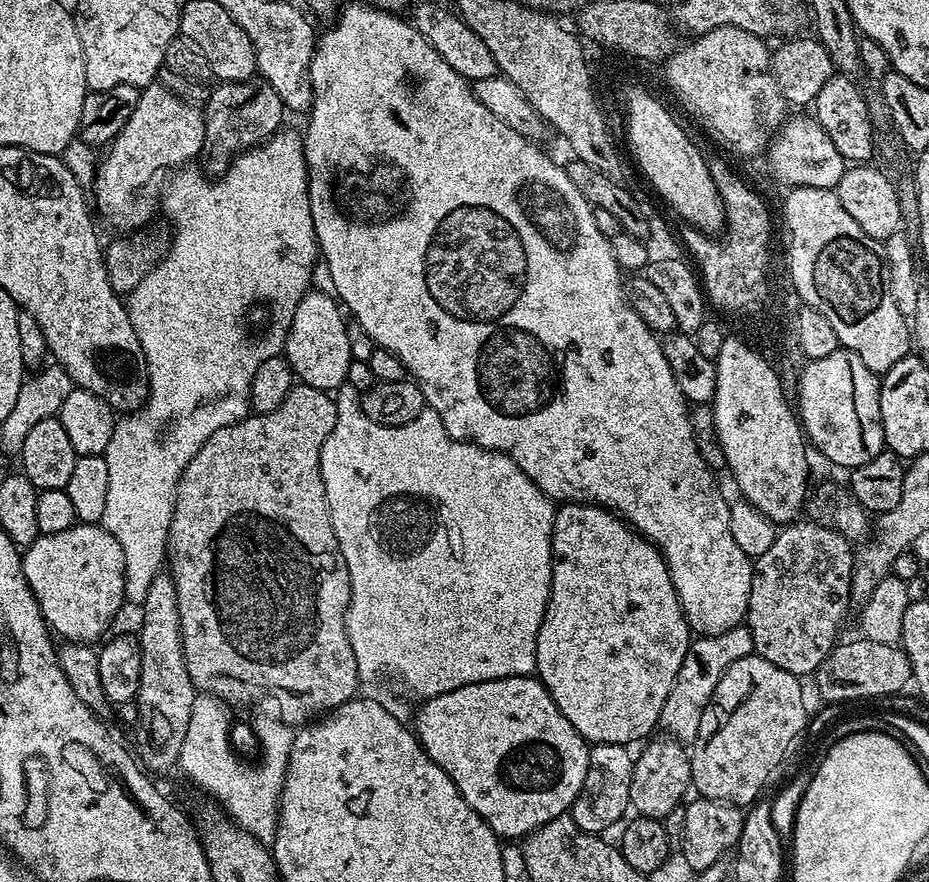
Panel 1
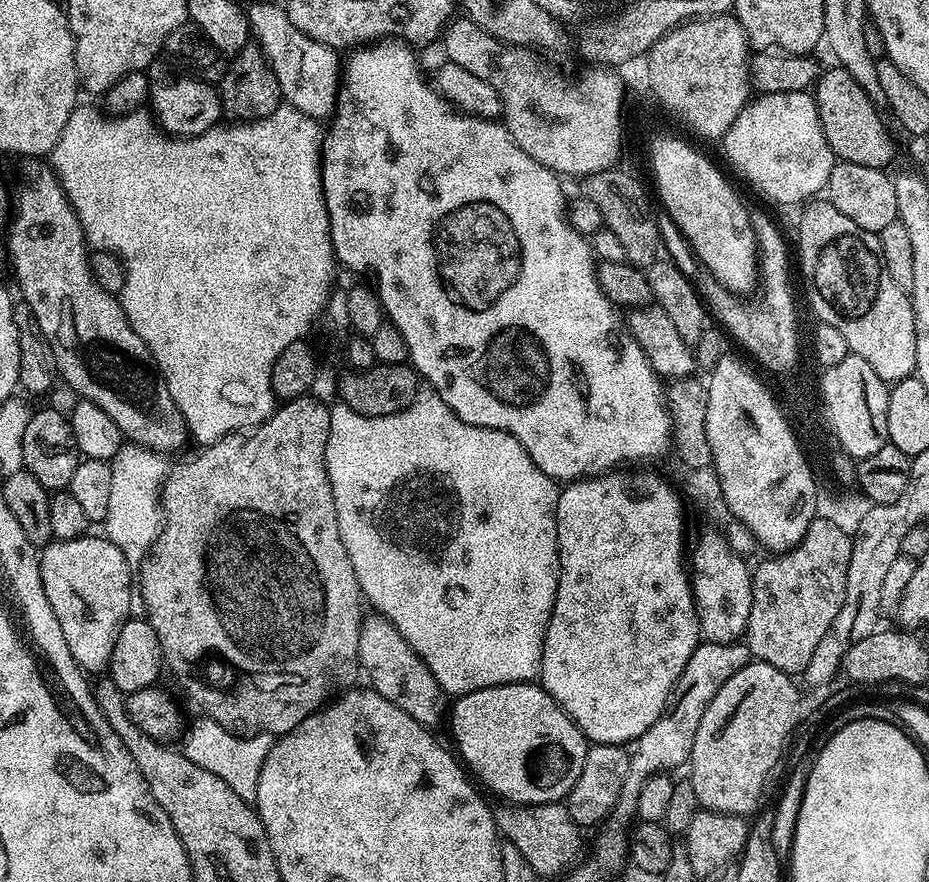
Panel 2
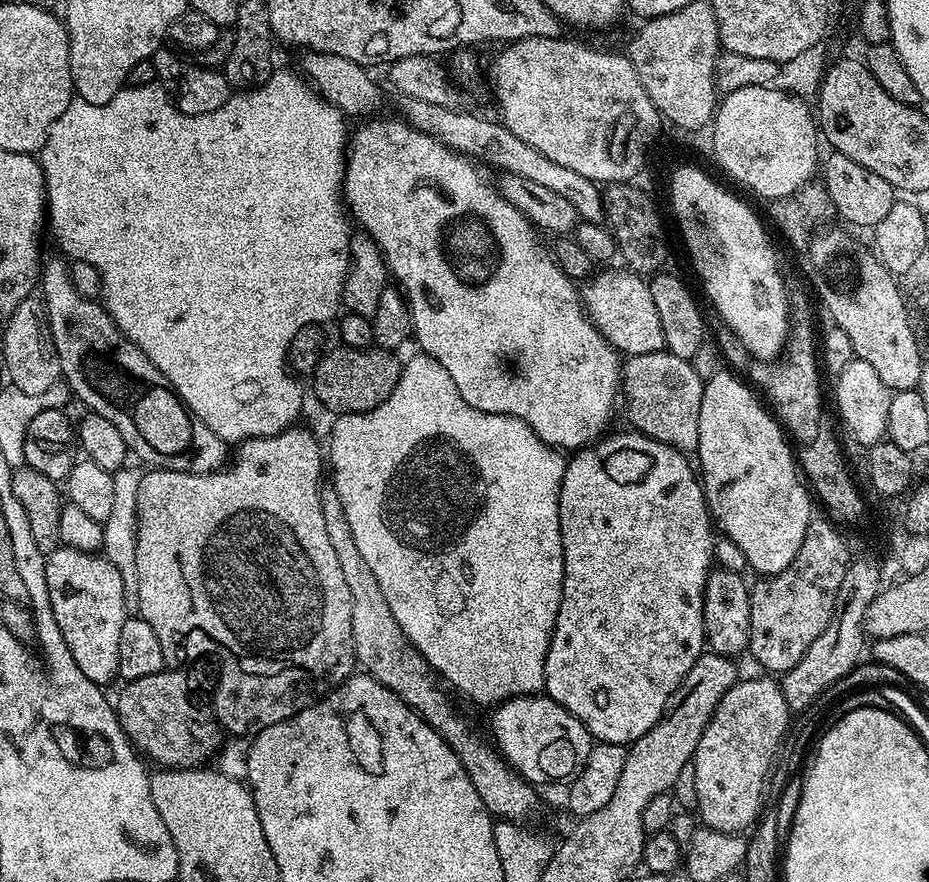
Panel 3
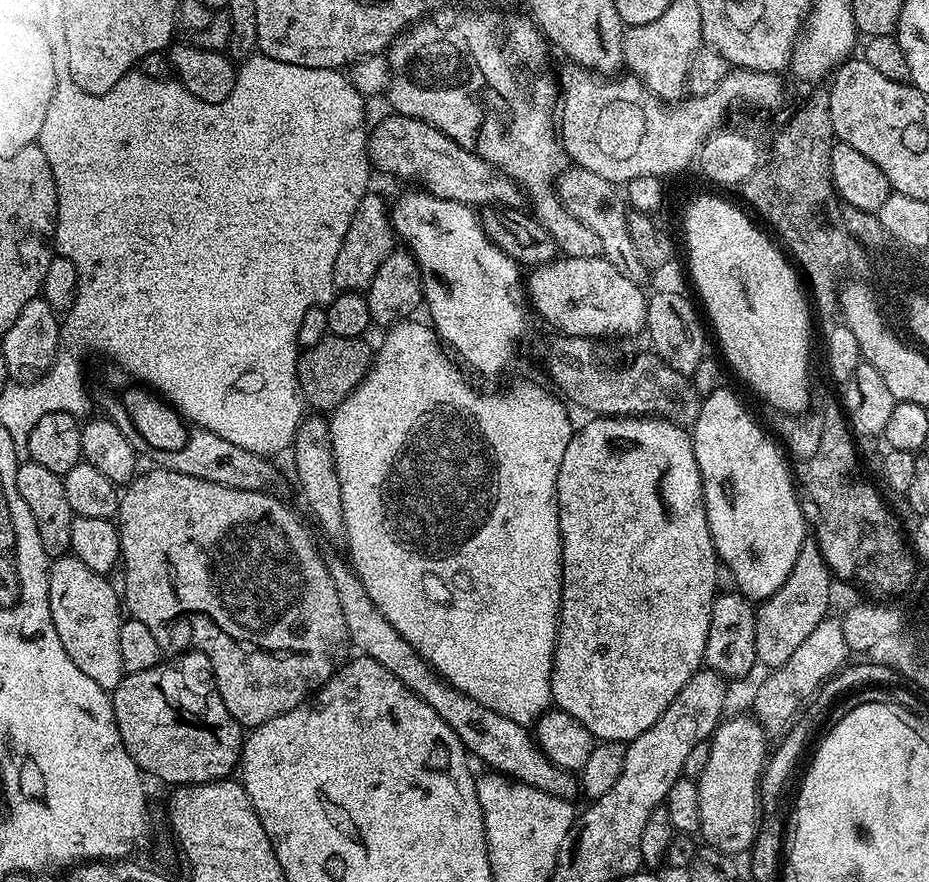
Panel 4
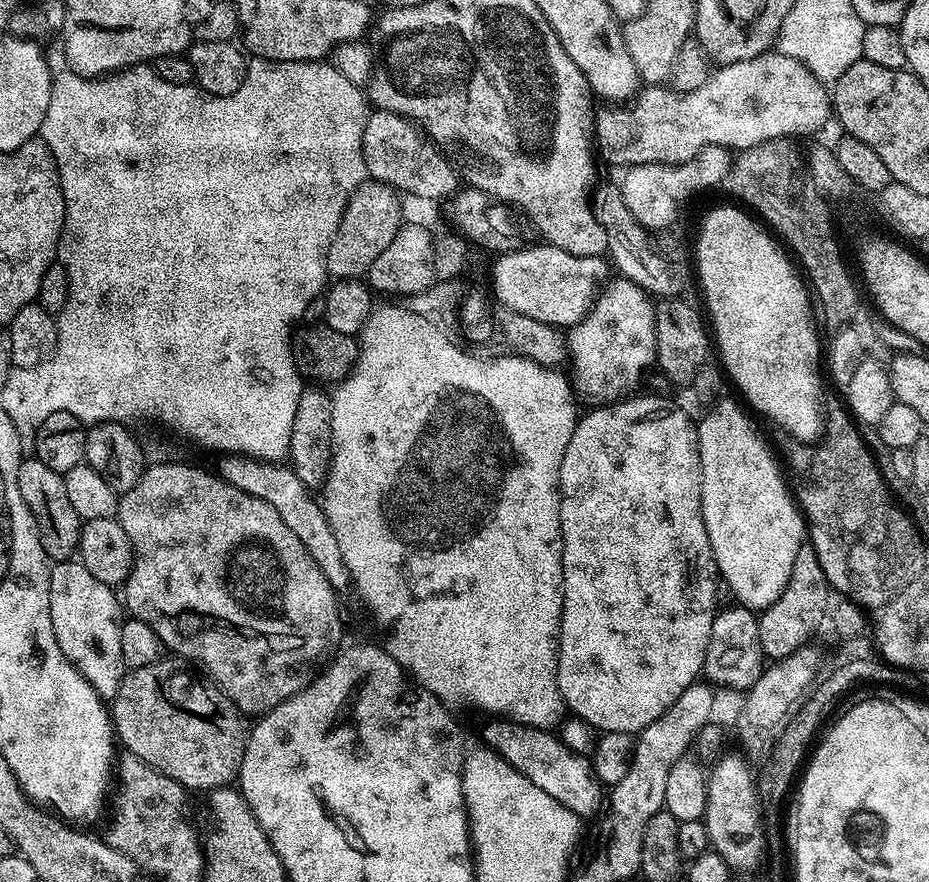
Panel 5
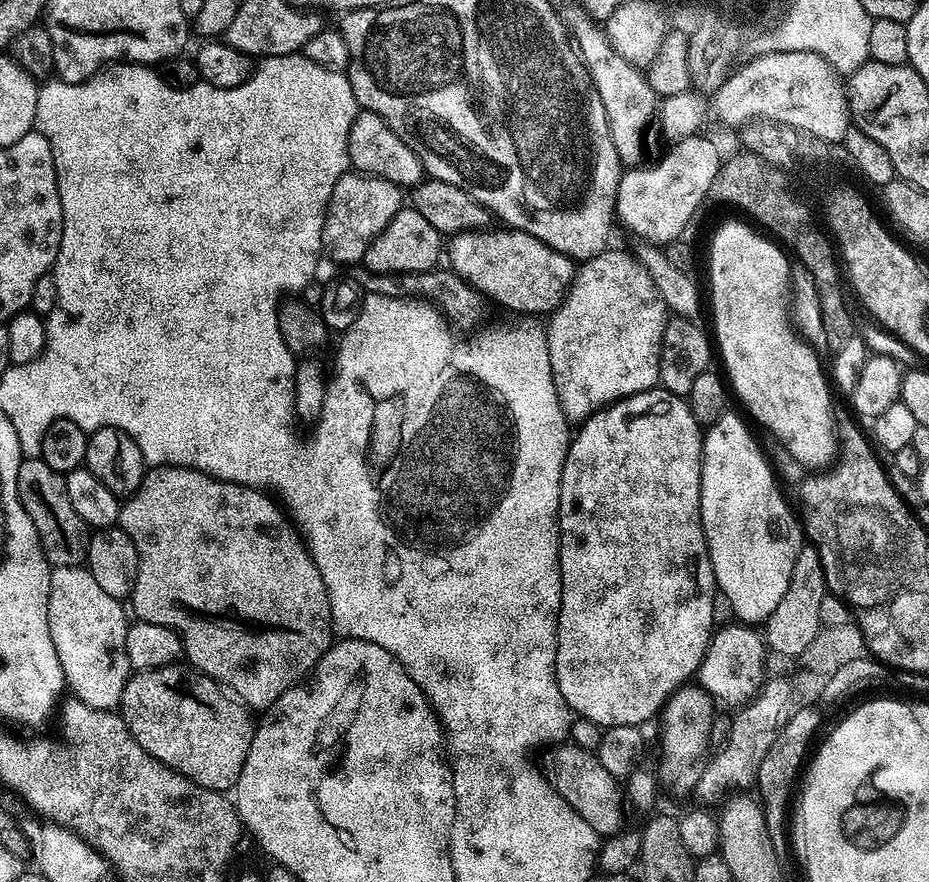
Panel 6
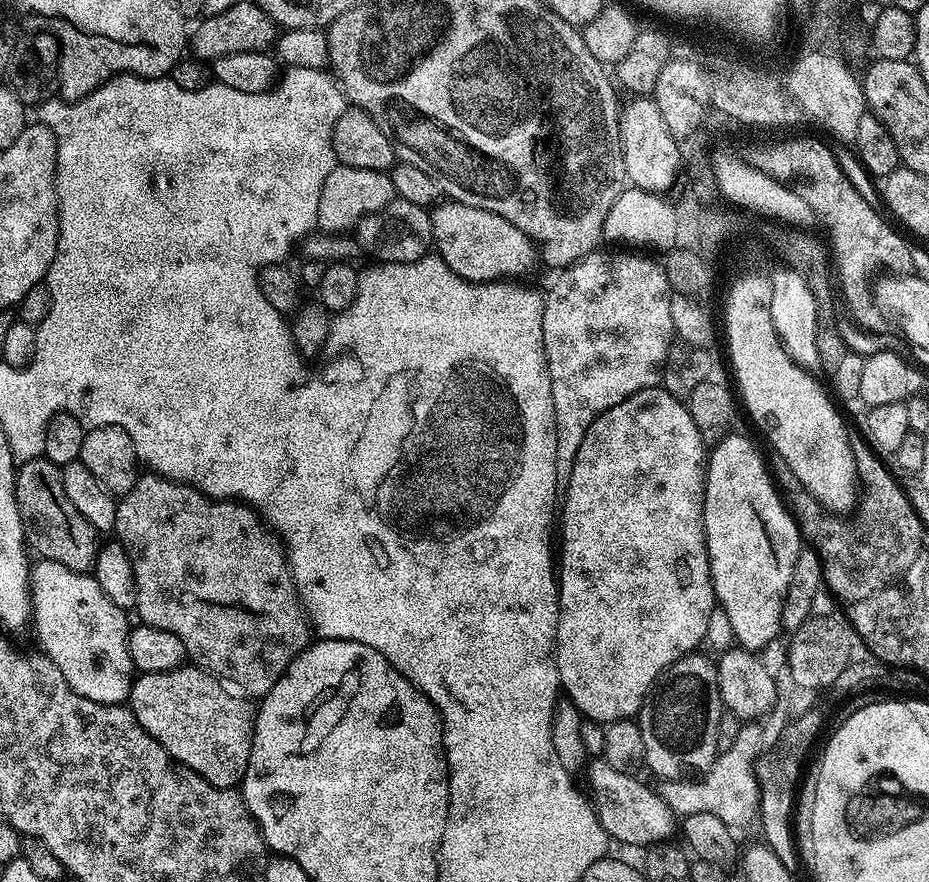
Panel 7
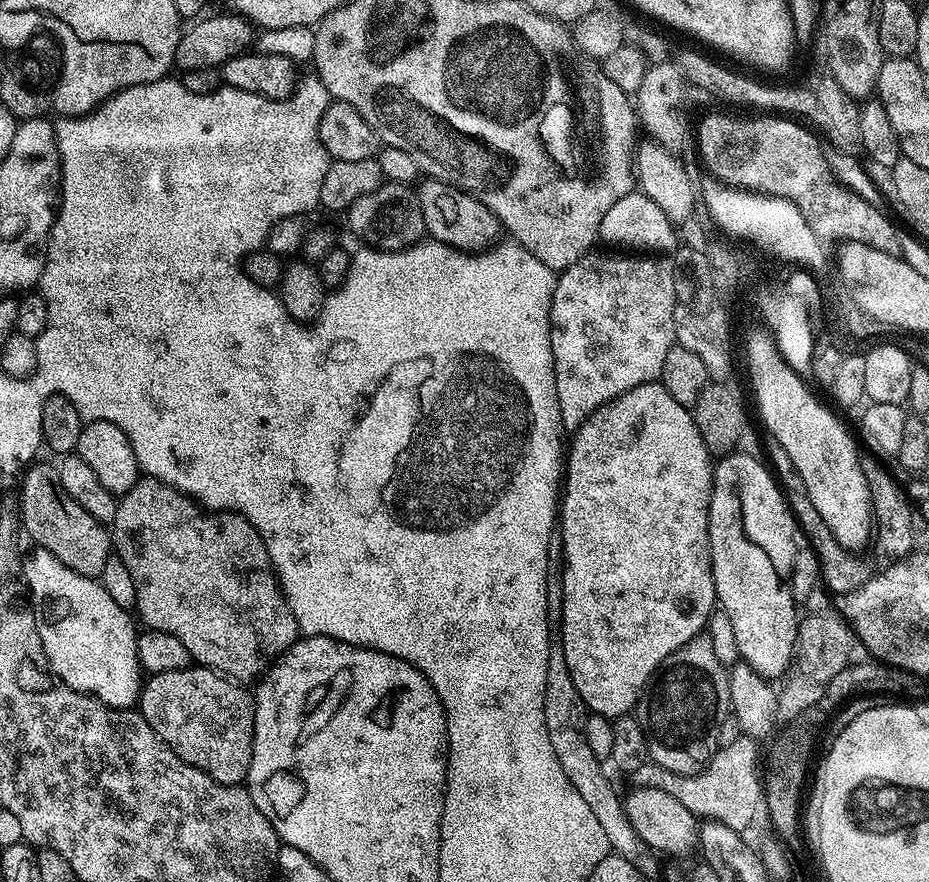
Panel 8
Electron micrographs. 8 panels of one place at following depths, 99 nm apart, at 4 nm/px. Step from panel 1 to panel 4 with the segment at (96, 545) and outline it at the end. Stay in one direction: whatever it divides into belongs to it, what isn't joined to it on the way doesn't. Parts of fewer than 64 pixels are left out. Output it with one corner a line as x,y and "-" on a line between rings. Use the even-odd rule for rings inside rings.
71,554
55,557
48,566
48,601
54,630
58,630
70,662
74,662
86,678
94,678
98,686
106,690
116,688
126,673
122,653
118,651
122,600
113,590
111,579
103,572
90,570
90,566

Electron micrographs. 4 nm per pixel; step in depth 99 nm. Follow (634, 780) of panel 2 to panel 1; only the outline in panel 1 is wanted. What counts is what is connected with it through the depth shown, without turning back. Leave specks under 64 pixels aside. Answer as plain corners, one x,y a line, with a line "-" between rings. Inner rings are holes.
746,626
726,630
726,634
702,636
693,639
686,650
686,658
682,658
682,666
678,670
678,678
674,678
674,686
670,686
670,694
666,694
666,706
662,706
659,727
665,728
667,735
673,740
688,746
698,734
698,726
702,722
702,714
714,694
714,686
726,674
726,670
738,658
753,655
752,635

